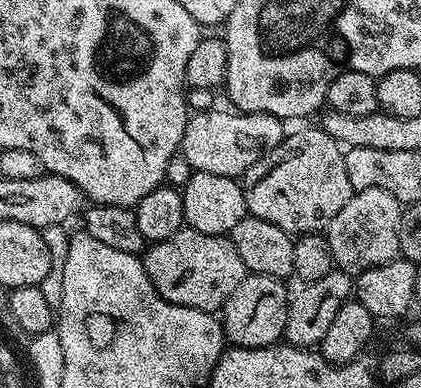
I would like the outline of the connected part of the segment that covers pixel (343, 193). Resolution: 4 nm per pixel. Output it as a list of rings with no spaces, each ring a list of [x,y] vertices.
[[[319,126],[304,128],[301,132],[289,131],[267,161],[268,169],[261,176],[259,167],[249,168],[244,173],[242,184],[247,215],[262,218],[262,222],[274,222],[274,226],[296,238],[323,233],[352,197],[344,153],[342,145]]]

